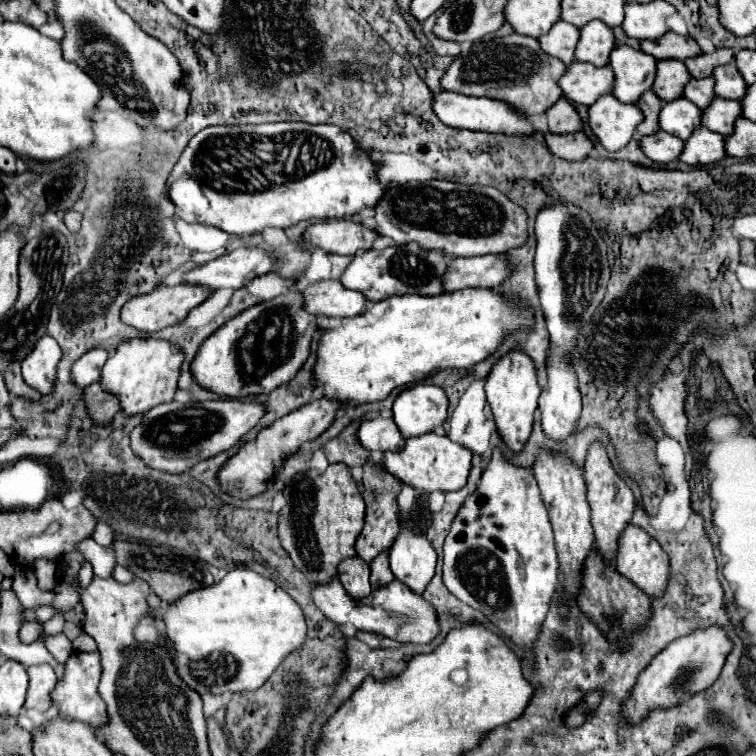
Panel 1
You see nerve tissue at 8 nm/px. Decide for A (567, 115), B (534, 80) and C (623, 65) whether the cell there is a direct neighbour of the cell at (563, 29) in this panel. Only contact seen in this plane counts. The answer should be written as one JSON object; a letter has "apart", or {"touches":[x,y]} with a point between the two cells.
{"A":"apart","B":{"touches":[549,54]},"C":"apart"}

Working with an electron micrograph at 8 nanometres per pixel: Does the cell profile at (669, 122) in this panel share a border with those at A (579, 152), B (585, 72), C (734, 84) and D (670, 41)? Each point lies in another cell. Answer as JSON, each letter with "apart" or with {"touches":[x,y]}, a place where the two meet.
{"A":"apart","B":"apart","C":"apart","D":"apart"}

